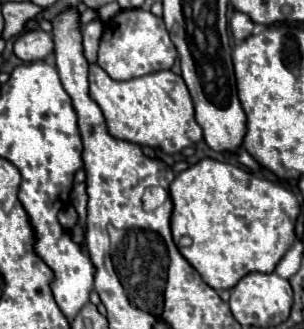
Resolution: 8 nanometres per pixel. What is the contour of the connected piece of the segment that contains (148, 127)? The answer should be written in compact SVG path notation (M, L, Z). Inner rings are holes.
M89 63L89 95L103 111L109 135L117 139L161 149L163 153L179 153L203 139L185 81L169 69L129 81L115 81L97 63Z

